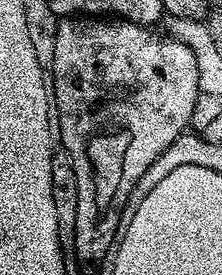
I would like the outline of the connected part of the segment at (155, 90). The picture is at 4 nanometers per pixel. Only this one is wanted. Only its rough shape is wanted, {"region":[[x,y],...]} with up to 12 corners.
{"region":[[66,17],[50,70],[104,235],[190,127],[188,45]]}

